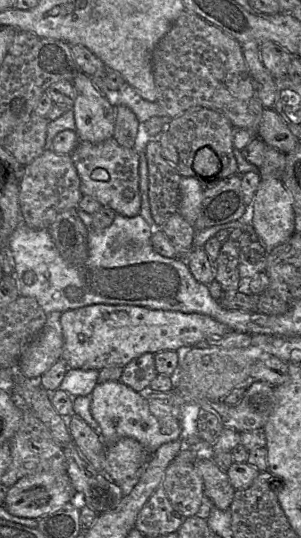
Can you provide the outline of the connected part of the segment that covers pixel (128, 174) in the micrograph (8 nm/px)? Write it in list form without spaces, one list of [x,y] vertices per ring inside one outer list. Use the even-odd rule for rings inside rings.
[[[115,138],[100,143],[79,141],[70,154],[80,178],[80,190],[83,196],[90,196],[98,201],[102,207],[110,208],[116,215],[133,218],[140,214],[141,196],[139,192],[139,154],[133,148],[125,148],[118,144]],[[96,169],[104,169],[109,174],[108,181],[99,182],[92,179],[91,174]],[[131,190],[134,198],[127,202],[124,192]]]

